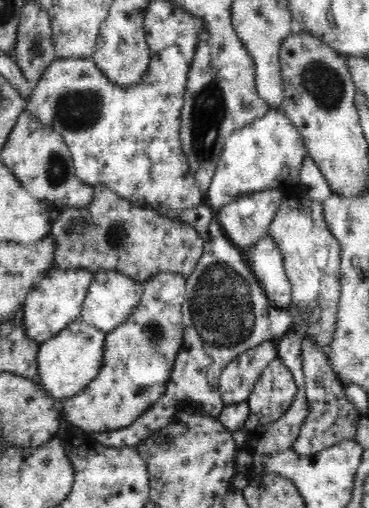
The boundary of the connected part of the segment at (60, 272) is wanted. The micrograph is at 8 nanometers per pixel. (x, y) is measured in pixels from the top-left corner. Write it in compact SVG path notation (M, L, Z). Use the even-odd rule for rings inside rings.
M53 263L35 282L35 286L27 295L22 306L25 335L29 339L43 344L59 334L66 326L69 326L69 323L79 320L81 308L92 278L93 273L85 268L65 268L63 270L62 268L56 268Z

